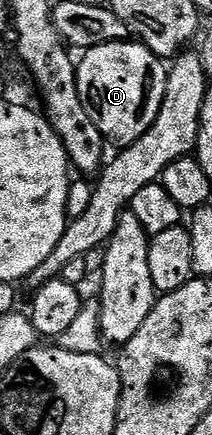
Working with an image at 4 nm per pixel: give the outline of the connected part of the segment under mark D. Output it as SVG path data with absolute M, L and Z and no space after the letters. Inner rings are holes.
M136 40L123 42L107 42L95 46L93 50L83 51L76 68L78 80L78 96L82 96L82 108L86 108L90 120L102 132L102 136L109 143L120 142L121 147L131 146L154 124L158 116L158 108L162 108L162 96L166 96L166 80L168 66L156 55L151 54L146 47Z

